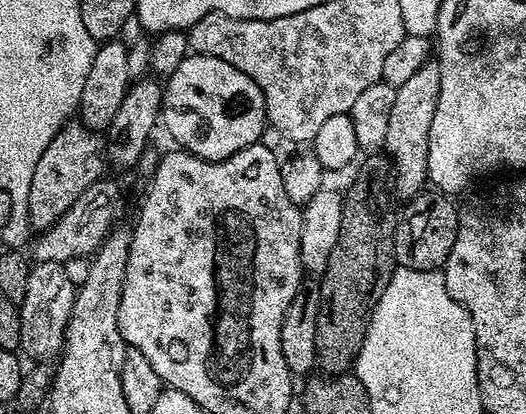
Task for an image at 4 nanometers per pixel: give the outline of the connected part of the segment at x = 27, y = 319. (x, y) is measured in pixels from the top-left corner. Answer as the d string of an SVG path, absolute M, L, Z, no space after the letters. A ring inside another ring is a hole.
M44 261L43 263L34 263L28 273L28 285L24 289L24 297L18 308L20 313L20 351L27 360L30 361L50 361L53 357L61 356L66 346L66 326L72 313L74 304L75 287L72 281L68 281L66 264L56 261Z

